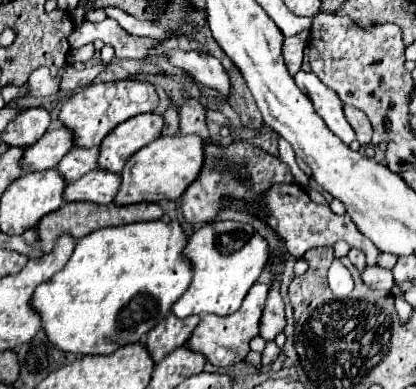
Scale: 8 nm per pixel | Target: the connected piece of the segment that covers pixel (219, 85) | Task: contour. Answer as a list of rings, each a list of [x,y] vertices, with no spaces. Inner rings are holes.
[[[172,50],[168,54],[168,60],[176,66],[182,68],[184,72],[188,72],[194,80],[198,80],[200,84],[218,90],[224,98],[232,96],[232,84],[230,78],[226,74],[226,70],[222,68],[220,60],[214,58],[212,54],[206,52],[198,52],[198,50],[190,50],[190,52],[182,52],[182,50]]]

